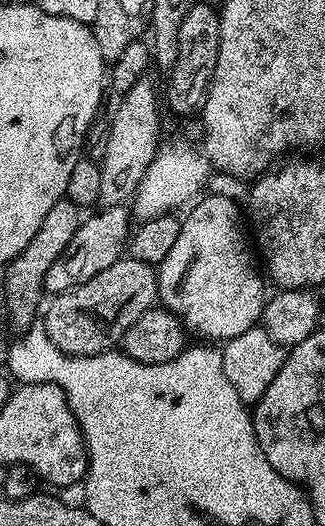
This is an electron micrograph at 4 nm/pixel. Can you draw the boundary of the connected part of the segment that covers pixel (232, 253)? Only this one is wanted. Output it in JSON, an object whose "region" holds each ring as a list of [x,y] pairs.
{"region":[[[208,195],[198,198],[184,212],[186,215],[181,219],[179,238],[175,241],[171,253],[167,253],[165,260],[156,268],[157,298],[160,306],[173,314],[190,336],[198,335],[201,338],[198,340],[201,341],[224,341],[239,337],[239,333],[247,333],[247,329],[261,323],[261,312],[265,310],[267,302],[266,280],[251,250],[251,239],[243,222],[242,208],[240,211],[236,201],[225,195]]]}

